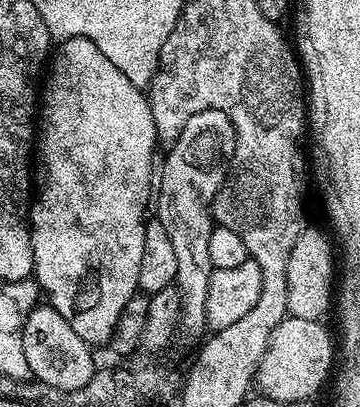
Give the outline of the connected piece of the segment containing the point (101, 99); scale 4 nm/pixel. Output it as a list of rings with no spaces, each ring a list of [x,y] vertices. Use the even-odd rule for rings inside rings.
[[[89,39],[63,40],[51,56],[46,78],[42,83],[42,94],[38,99],[38,130],[34,135],[34,198],[30,203],[30,226],[34,249],[32,270],[35,282],[46,299],[48,295],[47,302],[58,313],[62,313],[62,317],[66,317],[70,329],[74,329],[74,333],[78,333],[78,337],[82,337],[82,341],[89,345],[107,344],[111,340],[126,305],[132,300],[133,295],[137,294],[138,265],[142,263],[142,237],[146,222],[144,210],[147,207],[149,210],[150,200],[154,195],[152,154],[155,153],[156,147],[158,148],[158,140],[154,113],[150,113],[147,94],[141,88],[134,86],[130,79],[103,55],[102,49],[98,49],[98,45],[94,45]]]

